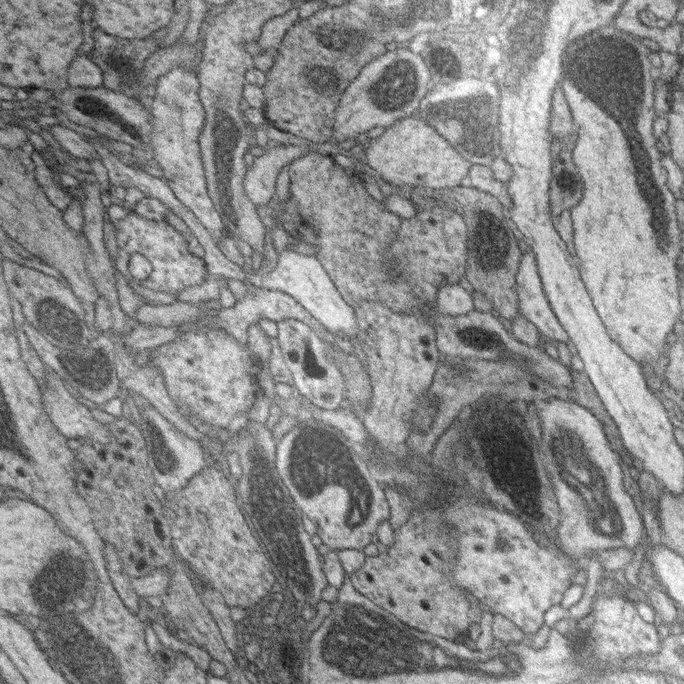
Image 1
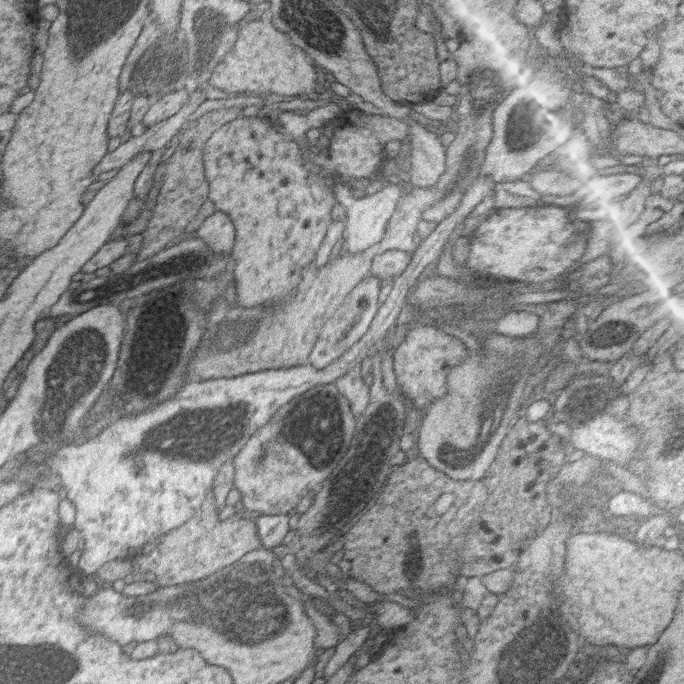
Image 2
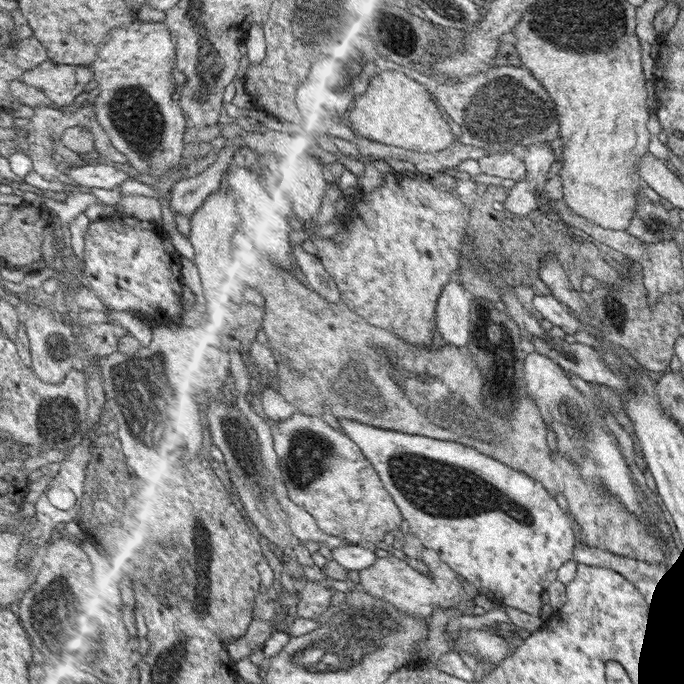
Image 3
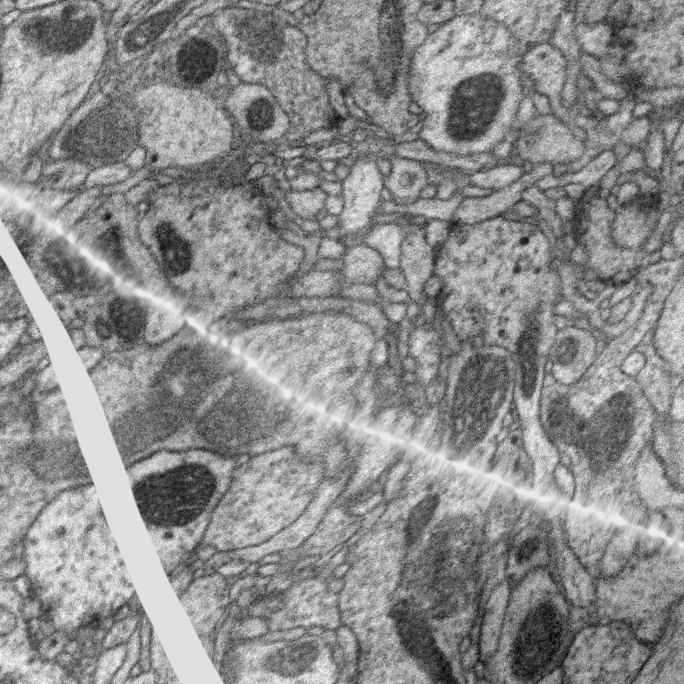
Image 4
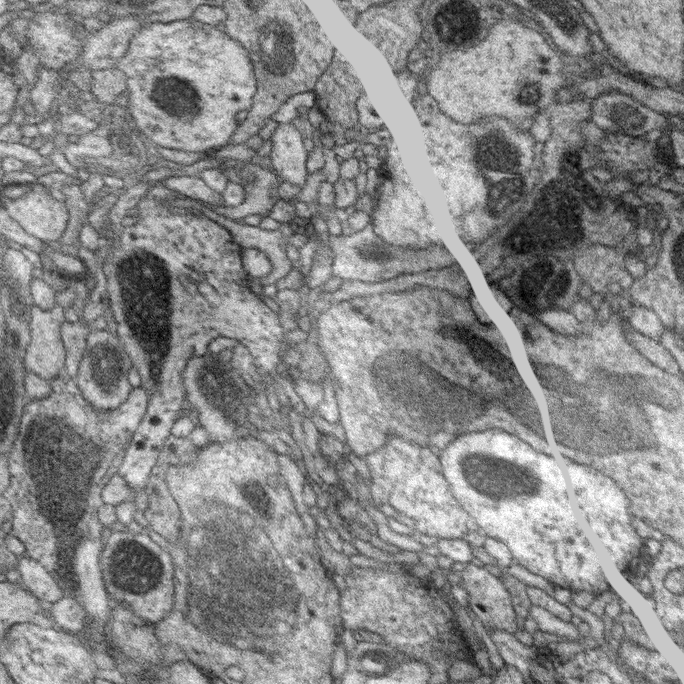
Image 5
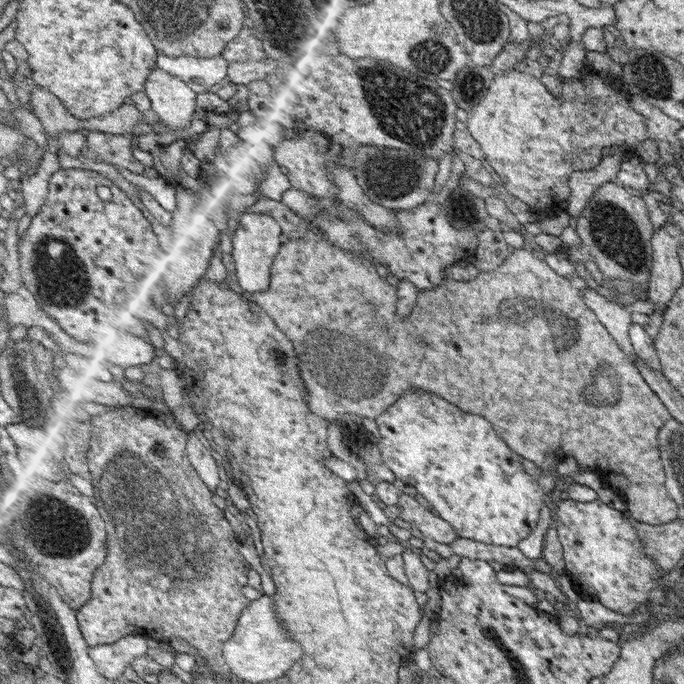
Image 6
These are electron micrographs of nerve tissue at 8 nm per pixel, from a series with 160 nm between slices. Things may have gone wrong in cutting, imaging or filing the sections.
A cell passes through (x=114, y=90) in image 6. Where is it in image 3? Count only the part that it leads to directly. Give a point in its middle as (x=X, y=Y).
(x=136, y=63)

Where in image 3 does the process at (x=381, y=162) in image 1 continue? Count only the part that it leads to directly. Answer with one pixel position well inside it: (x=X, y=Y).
(x=399, y=111)

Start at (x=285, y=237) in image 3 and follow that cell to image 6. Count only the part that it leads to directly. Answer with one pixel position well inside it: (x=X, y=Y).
(x=172, y=99)

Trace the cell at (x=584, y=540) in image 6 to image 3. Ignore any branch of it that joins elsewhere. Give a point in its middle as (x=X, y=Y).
(x=557, y=682)

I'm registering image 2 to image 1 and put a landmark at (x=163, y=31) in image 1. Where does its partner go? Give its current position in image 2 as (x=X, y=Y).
(x=555, y=55)

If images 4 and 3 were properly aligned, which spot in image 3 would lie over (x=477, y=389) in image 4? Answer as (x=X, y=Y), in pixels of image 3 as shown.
(x=144, y=392)

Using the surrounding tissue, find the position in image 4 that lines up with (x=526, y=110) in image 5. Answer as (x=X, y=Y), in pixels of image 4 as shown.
(x=153, y=147)

